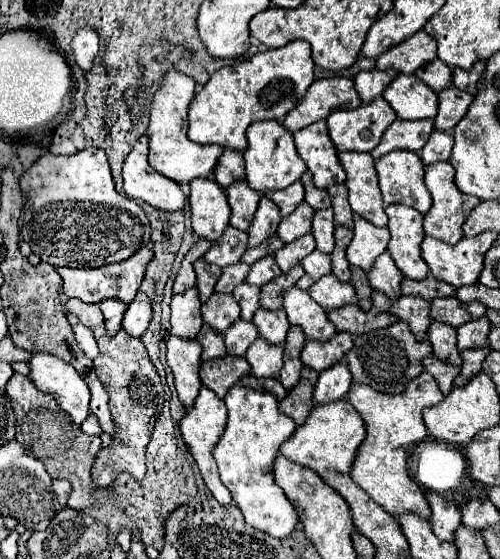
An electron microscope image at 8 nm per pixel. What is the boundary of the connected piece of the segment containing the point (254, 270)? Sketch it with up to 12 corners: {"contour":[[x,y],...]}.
{"contour":[[265,255],[247,275],[251,285],[261,287],[281,275],[273,255]]}

